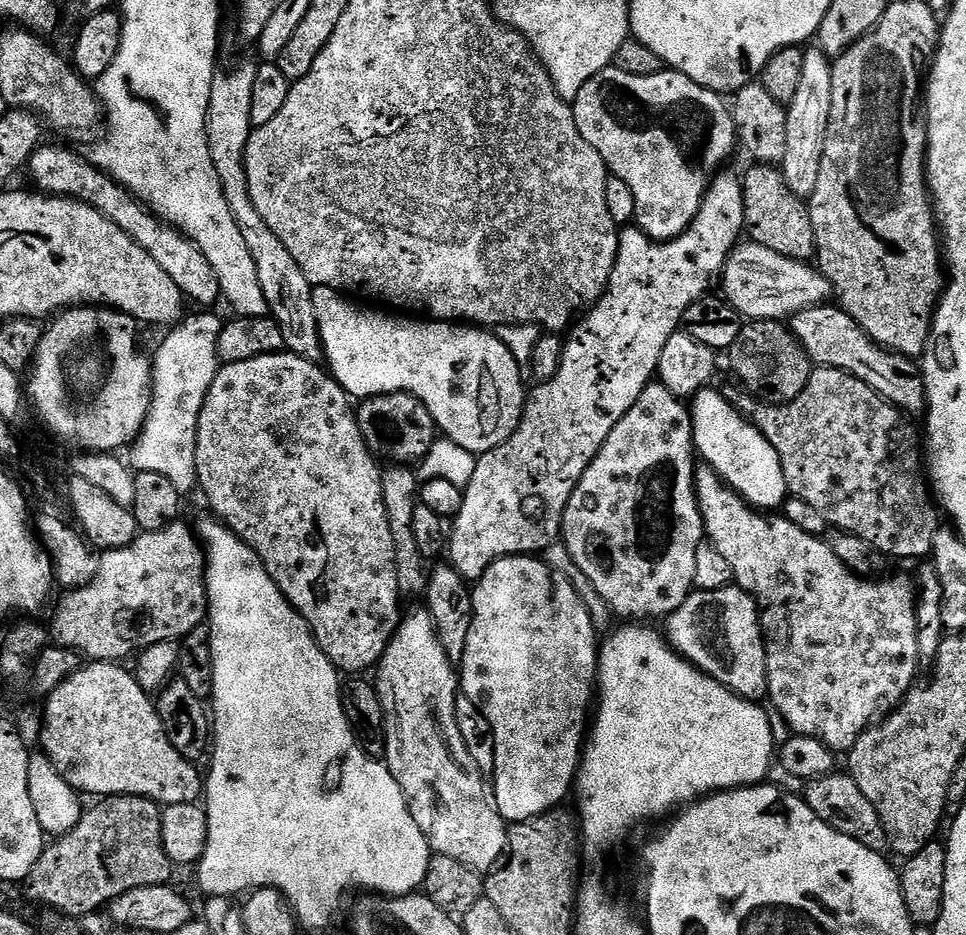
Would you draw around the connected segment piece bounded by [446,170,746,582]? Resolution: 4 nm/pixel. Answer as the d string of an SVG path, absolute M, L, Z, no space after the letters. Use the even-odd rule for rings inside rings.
M721 170L712 177L712 183L709 184L708 192L702 198L698 214L692 219L690 226L681 236L676 236L673 240L652 240L638 226L628 226L621 231L620 241L618 242L618 258L614 262L614 270L610 274L608 289L604 292L602 299L588 309L583 318L577 319L571 325L564 340L564 353L562 354L562 362L558 366L558 374L554 374L554 378L537 383L533 392L531 389L524 405L524 414L520 418L520 425L512 431L512 436L507 442L498 445L492 452L483 453L477 459L474 478L470 478L470 482L464 487L462 510L458 510L458 514L451 521L450 535L446 540L447 563L462 579L469 582L478 581L483 578L484 571L495 560L502 560L506 556L540 554L561 539L564 507L566 502L570 502L570 494L574 494L582 474L586 474L590 462L596 457L598 450L602 450L610 430L614 430L614 426L618 426L618 422L622 422L622 418L630 410L630 406L634 406L634 402L638 402L642 390L646 390L649 384L653 383L660 367L662 349L666 347L666 342L670 342L672 335L680 328L682 314L686 314L686 310L694 302L698 302L704 296L709 295L711 288L708 287L711 286L712 279L715 276L717 279L723 273L724 263L728 261L728 257L732 255L733 250L741 243L742 237L745 235L744 186L739 175L735 176L734 173L728 171Z

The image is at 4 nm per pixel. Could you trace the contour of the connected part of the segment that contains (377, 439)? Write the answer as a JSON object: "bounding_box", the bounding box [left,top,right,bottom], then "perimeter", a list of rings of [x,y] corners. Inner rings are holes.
{"bounding_box":[355,392,438,466],"perimeter":[[[389,392],[386,396],[361,399],[355,413],[366,446],[380,462],[405,466],[419,462],[438,439],[438,429],[430,410],[426,410],[423,402],[408,392]]]}

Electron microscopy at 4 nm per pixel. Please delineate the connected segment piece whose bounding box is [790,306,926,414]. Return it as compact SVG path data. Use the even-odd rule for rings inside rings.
M821 306L807 308L791 317L790 327L798 342L807 350L813 365L825 368L841 368L844 372L854 374L866 386L894 405L905 414L923 413L926 408L924 398L924 378L919 367L911 359L898 352L890 352L880 347L846 314L839 306Z

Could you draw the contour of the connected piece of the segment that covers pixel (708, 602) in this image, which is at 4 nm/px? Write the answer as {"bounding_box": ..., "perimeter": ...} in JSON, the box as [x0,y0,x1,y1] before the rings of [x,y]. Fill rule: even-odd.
{"bounding_box":[666,586,768,702],"perimeter":[[[729,586],[722,590],[694,590],[667,617],[666,639],[685,660],[714,678],[745,700],[760,702],[768,695],[768,671],[764,631],[760,628],[760,611],[751,592]]]}

